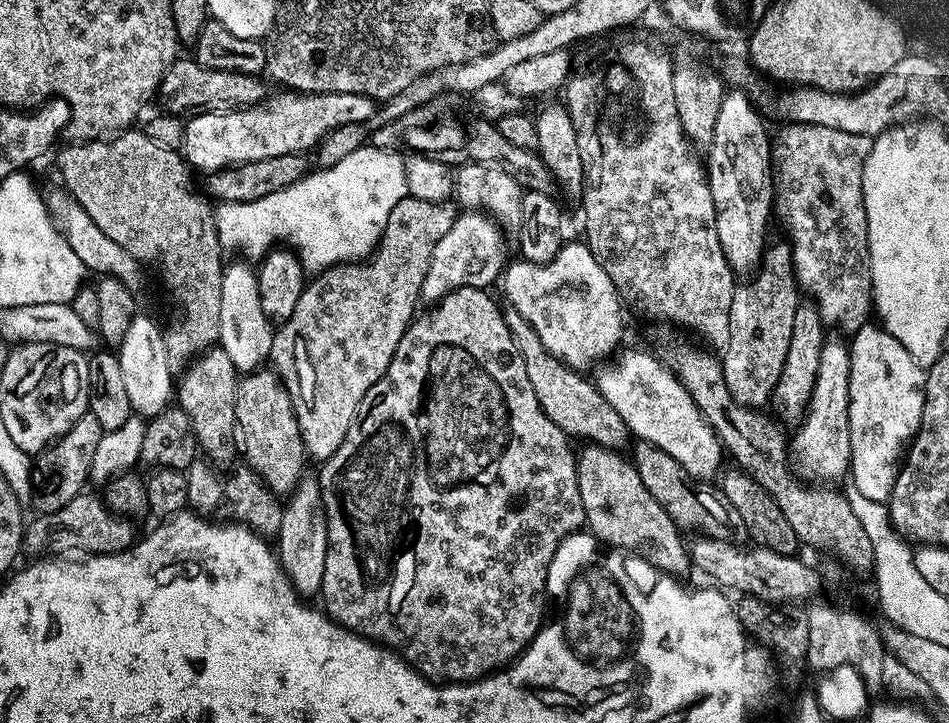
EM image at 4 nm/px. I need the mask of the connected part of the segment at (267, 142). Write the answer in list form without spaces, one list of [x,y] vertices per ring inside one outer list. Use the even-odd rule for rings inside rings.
[[[295,90],[281,93],[281,96],[261,102],[255,108],[188,116],[182,141],[185,161],[197,173],[209,174],[251,160],[274,158],[275,155],[308,154],[311,148],[313,151],[319,145],[327,132],[332,132],[338,126],[361,123],[360,104],[366,100],[362,94]]]

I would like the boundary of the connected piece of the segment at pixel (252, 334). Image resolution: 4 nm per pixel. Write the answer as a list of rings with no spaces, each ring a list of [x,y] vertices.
[[[229,263],[222,274],[222,326],[219,347],[226,350],[230,362],[234,362],[237,373],[257,371],[263,360],[272,355],[273,321],[266,318],[262,310],[262,298],[258,294],[256,268],[251,263]]]

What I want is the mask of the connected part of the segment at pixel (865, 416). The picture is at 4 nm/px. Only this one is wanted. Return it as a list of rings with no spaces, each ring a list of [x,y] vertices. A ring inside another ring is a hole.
[[[869,322],[864,327],[859,328],[851,337],[850,347],[852,350],[852,361],[850,362],[850,446],[852,447],[852,463],[850,465],[850,480],[858,486],[862,494],[867,498],[872,498],[875,502],[886,502],[892,496],[894,490],[894,482],[900,473],[902,457],[906,452],[906,442],[911,441],[916,431],[920,429],[920,419],[922,418],[922,406],[924,405],[924,377],[925,369],[918,366],[918,362],[914,362],[914,358],[910,358],[910,354],[906,354],[906,346],[902,346],[902,342],[898,342],[885,332],[883,327],[877,326],[875,323]]]

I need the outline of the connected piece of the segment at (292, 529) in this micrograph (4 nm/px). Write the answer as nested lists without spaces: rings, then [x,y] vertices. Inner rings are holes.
[[[305,475],[287,497],[282,514],[282,530],[274,544],[284,573],[296,591],[305,598],[315,597],[322,586],[322,574],[326,574],[326,550],[328,549],[328,519],[322,500],[320,481],[315,475]]]

